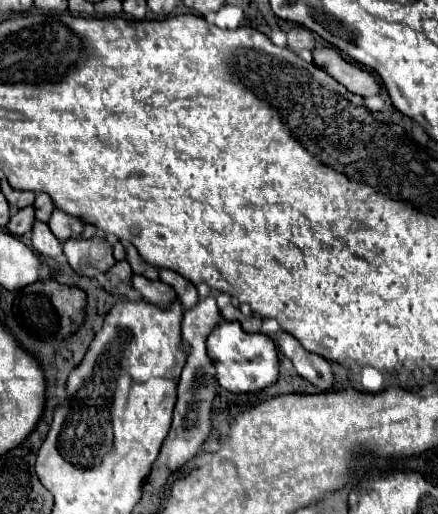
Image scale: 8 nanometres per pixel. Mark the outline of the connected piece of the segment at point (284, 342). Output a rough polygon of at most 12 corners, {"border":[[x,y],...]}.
{"border":[[293,335],[277,343],[295,371],[319,391],[335,385],[327,359],[305,351]]}

